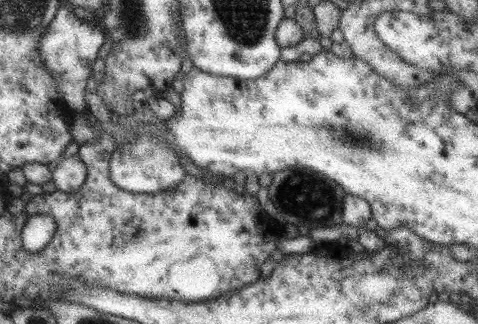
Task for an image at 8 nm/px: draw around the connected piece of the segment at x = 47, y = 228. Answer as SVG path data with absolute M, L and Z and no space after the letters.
M36 213L26 221L23 228L26 231L22 237L24 250L38 254L48 246L48 241L52 241L54 238L56 223L52 215Z

